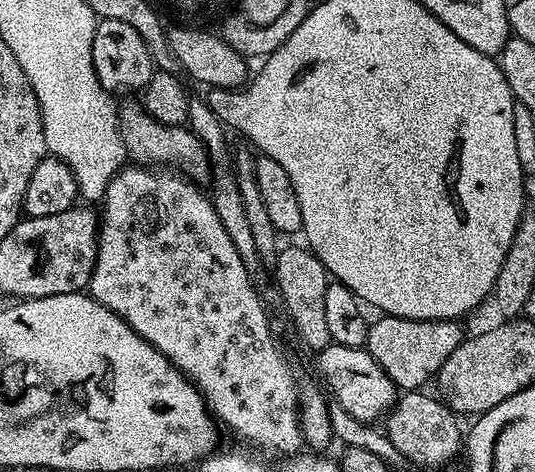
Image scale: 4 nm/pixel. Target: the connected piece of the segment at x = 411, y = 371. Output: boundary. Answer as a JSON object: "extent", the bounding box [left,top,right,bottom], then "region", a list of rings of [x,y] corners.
{"extent":[366,314,466,392],"region":[[[385,314],[377,319],[377,322],[373,321],[369,325],[366,349],[370,352],[370,356],[374,356],[374,360],[378,360],[382,372],[386,372],[386,376],[390,376],[393,384],[404,392],[416,392],[423,387],[420,386],[423,382],[431,383],[440,371],[446,356],[450,356],[450,352],[454,352],[454,348],[458,348],[458,344],[463,342],[466,337],[466,331],[456,320],[446,318],[442,320],[410,320],[409,318],[399,318],[393,314]]]}

